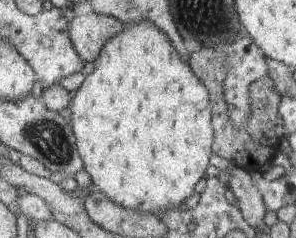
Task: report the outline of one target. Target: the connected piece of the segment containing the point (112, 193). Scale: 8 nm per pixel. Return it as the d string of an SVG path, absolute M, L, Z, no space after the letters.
M138 20L125 24L125 28L110 41L105 43L100 57L93 62L93 70L89 73L73 94L71 106L66 115L73 124L74 133L77 135L78 151L85 161L85 169L91 175L94 185L100 191L108 194L116 203L130 210L138 210L140 213L154 213L160 215L164 211L172 210L184 203L194 191L201 189L206 177L206 169L210 165L213 143L215 142L215 127L213 124L213 103L209 89L205 83L195 74L191 64L184 59L184 52L179 43L172 41L170 36L162 31L158 24L152 20Z

